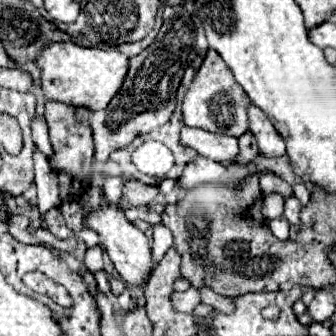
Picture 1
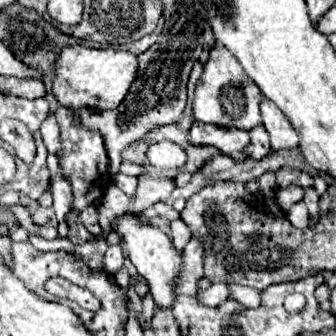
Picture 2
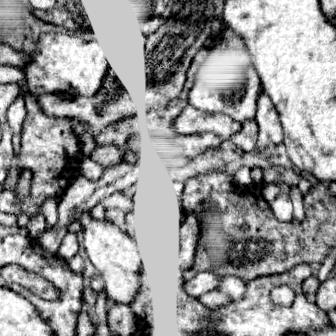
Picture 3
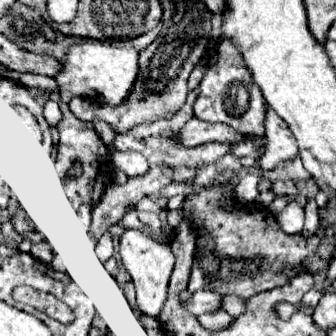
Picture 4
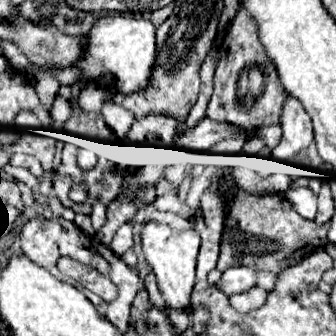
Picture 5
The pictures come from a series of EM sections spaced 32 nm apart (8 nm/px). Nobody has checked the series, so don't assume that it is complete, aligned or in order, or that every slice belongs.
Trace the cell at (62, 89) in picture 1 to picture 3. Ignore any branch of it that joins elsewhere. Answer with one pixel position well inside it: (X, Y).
(68, 64)

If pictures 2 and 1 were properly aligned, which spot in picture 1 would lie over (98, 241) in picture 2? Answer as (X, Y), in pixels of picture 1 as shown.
(78, 240)

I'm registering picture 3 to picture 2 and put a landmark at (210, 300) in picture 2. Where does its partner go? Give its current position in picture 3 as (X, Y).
(191, 287)

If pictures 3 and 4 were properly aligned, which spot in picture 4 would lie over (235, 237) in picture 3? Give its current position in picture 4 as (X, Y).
(232, 252)

